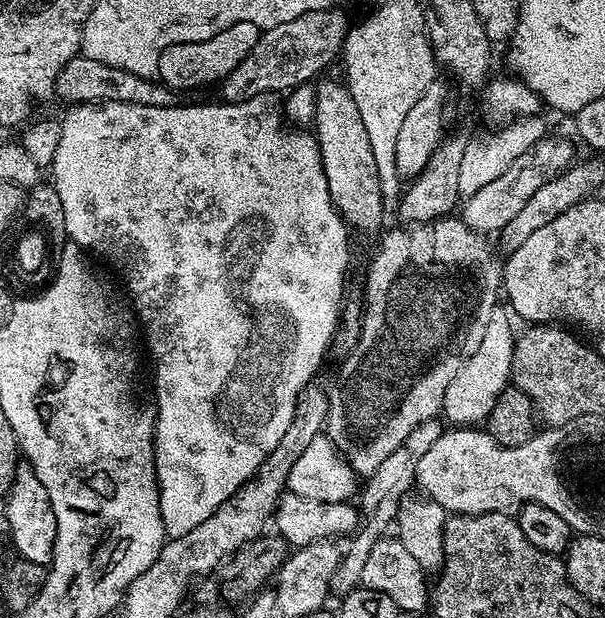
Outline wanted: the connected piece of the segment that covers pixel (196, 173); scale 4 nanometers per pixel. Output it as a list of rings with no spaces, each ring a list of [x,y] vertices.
[[[260,94],[251,96],[242,102],[227,102],[216,100],[217,102],[205,102],[202,106],[148,106],[147,104],[123,104],[122,102],[82,102],[68,107],[65,118],[60,119],[61,131],[59,132],[59,148],[55,150],[55,160],[51,167],[51,184],[55,192],[59,192],[59,200],[63,204],[63,220],[65,221],[65,230],[68,234],[68,241],[74,242],[82,250],[98,259],[106,258],[109,262],[114,262],[121,269],[121,274],[125,277],[124,289],[129,289],[128,297],[131,299],[132,309],[135,311],[135,317],[143,331],[143,342],[147,347],[147,354],[153,357],[153,390],[157,393],[157,402],[155,401],[155,433],[153,435],[153,459],[157,469],[157,487],[159,488],[159,508],[161,509],[161,519],[165,525],[165,532],[169,538],[182,538],[187,536],[193,528],[199,528],[209,516],[211,516],[220,506],[233,495],[239,487],[249,481],[256,474],[263,460],[283,440],[283,432],[291,428],[291,420],[295,416],[297,407],[297,396],[303,392],[305,386],[314,381],[313,373],[321,366],[321,361],[331,350],[331,343],[337,333],[339,325],[339,315],[343,305],[341,293],[345,290],[345,269],[349,266],[349,234],[350,229],[341,219],[341,213],[335,208],[331,200],[331,192],[327,188],[327,176],[323,172],[321,163],[321,153],[317,147],[317,139],[312,133],[292,134],[285,130],[287,127],[286,119],[283,117],[283,102],[278,95]]]

